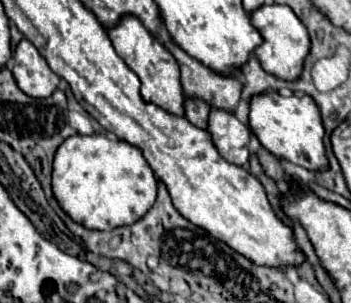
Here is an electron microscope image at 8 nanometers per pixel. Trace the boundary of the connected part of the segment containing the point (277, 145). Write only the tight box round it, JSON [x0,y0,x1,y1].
[248,91,328,171]

